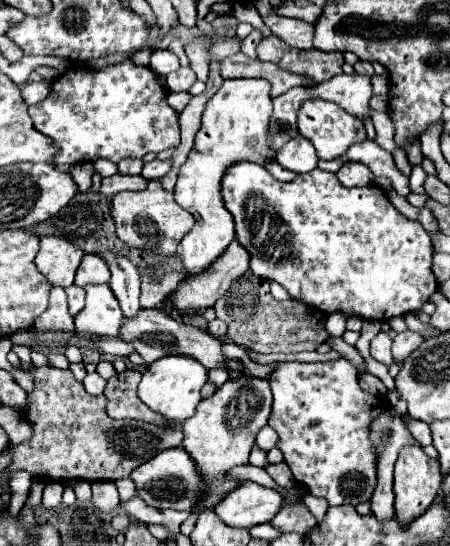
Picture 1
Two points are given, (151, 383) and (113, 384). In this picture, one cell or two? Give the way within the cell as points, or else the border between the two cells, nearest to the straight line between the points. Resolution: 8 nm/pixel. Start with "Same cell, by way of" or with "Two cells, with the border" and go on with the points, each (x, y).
Two cells, with the border (142, 375), (137, 387), (138, 398), (150, 410), (160, 414), (166, 424)

